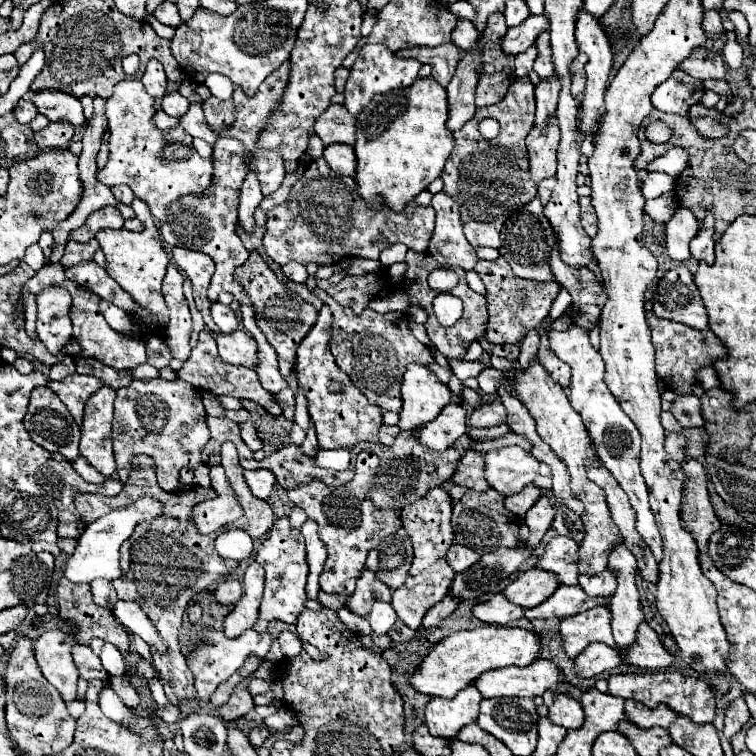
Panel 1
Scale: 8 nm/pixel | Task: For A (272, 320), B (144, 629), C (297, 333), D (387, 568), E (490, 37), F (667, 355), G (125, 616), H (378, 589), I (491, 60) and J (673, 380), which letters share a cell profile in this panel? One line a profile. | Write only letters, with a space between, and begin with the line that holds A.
A C
B G
D
E I
F J
H

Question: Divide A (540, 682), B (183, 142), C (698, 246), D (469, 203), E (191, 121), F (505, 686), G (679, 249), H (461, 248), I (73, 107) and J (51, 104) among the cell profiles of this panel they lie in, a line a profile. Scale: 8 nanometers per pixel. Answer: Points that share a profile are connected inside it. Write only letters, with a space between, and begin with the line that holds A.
A F
B
C
D
E
G
H
I J

